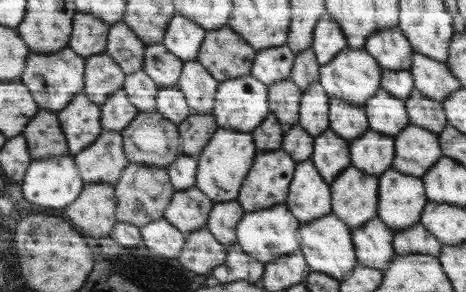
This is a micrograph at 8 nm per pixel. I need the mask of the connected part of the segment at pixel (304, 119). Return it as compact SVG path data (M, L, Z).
M319 80L311 82L311 86L302 91L298 125L315 138L319 134L324 134L329 128L330 107L331 98L325 92L323 85L319 84Z

